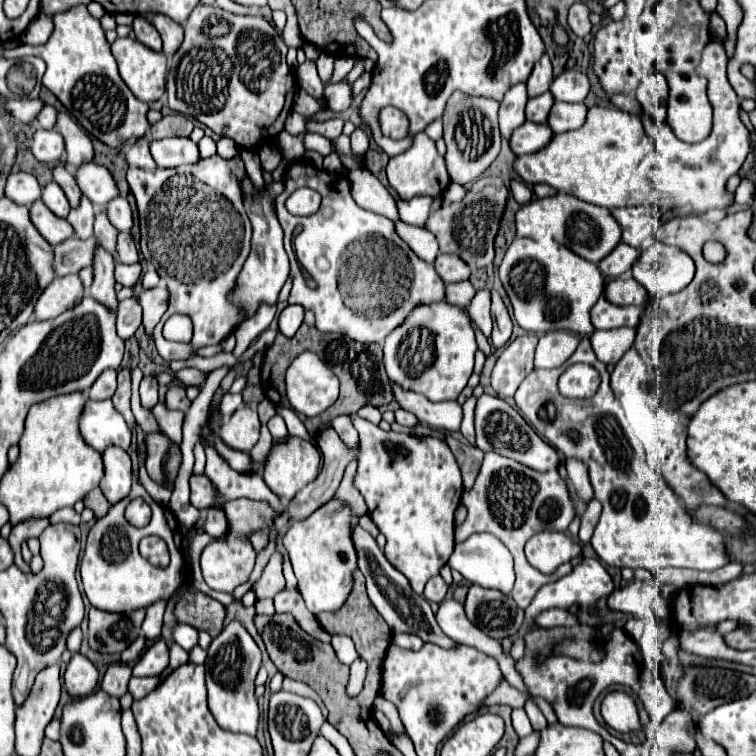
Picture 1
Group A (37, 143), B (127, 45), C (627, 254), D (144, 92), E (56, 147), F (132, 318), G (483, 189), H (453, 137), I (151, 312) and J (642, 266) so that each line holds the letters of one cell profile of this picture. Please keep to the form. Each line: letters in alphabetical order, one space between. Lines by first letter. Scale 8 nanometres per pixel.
A E
B D
C
F
G
H
I
J

